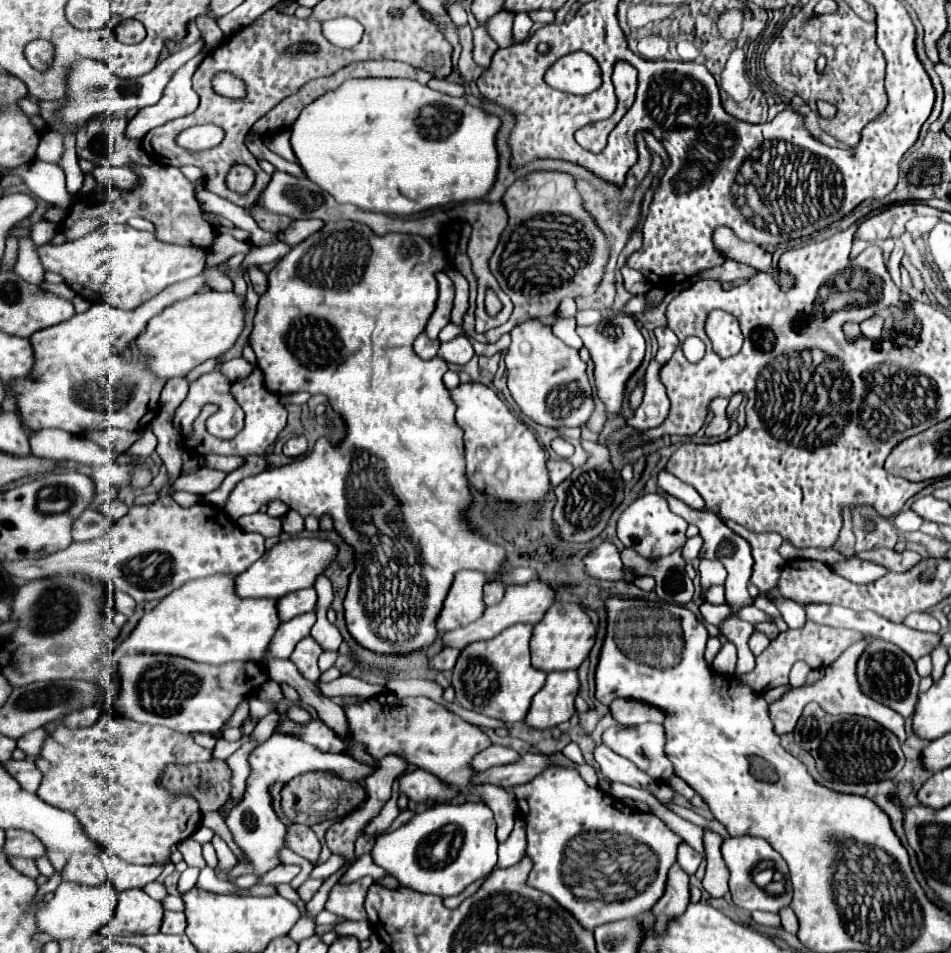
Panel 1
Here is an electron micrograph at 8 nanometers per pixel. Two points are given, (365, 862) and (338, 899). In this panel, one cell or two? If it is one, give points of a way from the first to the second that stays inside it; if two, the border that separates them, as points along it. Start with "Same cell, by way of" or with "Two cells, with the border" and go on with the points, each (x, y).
Two cells, with the border (339, 882), (344, 885), (352, 884), (353, 882), (359, 880), (360, 878), (367, 876), (373, 878), (374, 882)

